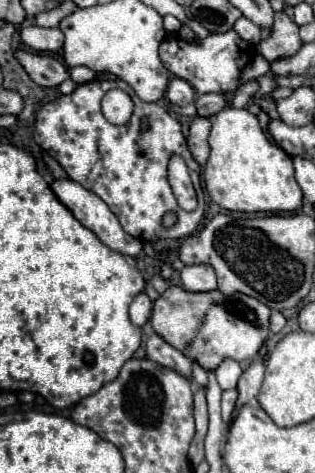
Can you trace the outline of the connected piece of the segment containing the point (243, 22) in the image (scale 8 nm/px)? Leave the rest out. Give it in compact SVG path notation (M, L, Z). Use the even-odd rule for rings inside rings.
M238 18L238 22L234 24L234 30L238 32L238 36L250 44L258 44L260 42L260 28L256 24L252 24L248 18Z

